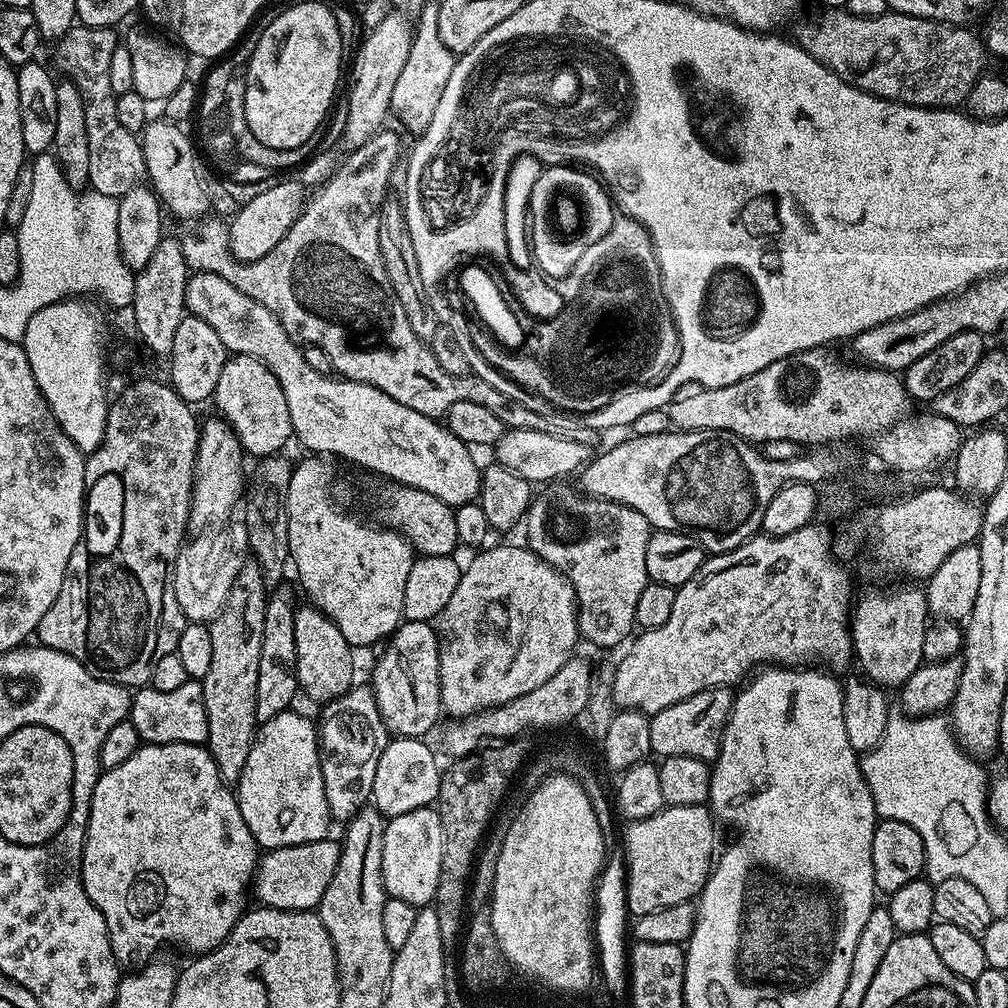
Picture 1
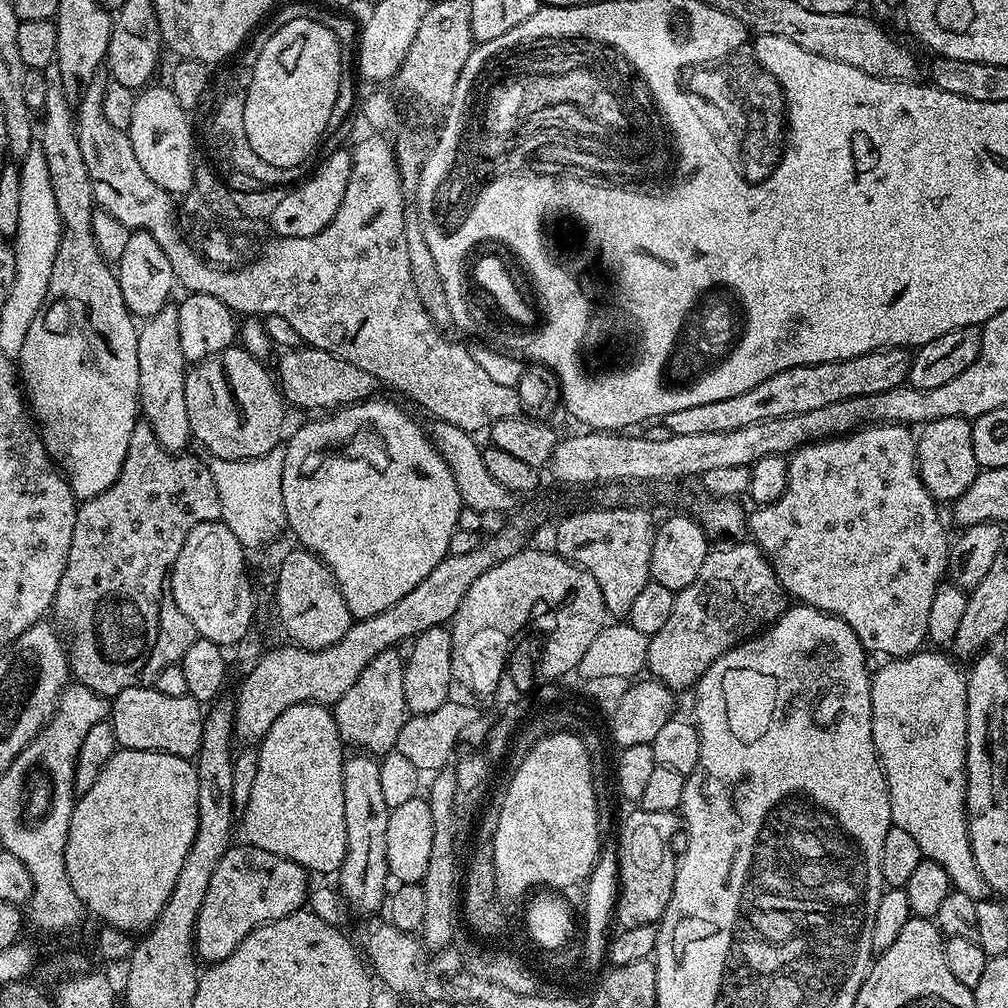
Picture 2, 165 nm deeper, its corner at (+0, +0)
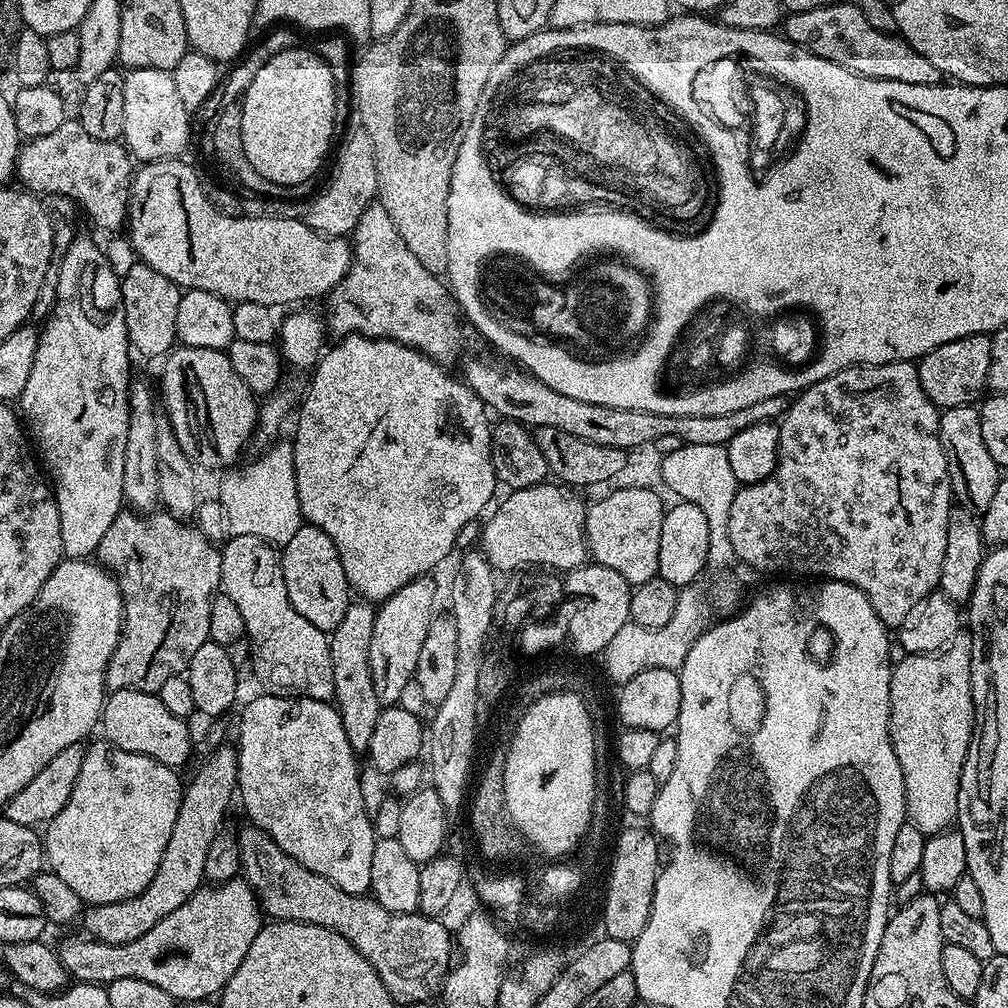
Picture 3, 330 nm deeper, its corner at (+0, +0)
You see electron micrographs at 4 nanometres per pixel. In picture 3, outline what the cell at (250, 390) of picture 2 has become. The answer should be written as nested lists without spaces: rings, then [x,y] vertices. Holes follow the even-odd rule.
[[[180,346],[167,353],[164,362],[164,377],[160,380],[161,386],[164,387],[164,396],[162,392],[162,406],[163,409],[165,406],[168,410],[168,416],[166,416],[167,421],[172,425],[174,434],[178,438],[178,446],[182,446],[182,450],[186,450],[186,458],[190,458],[192,463],[201,469],[224,467],[224,469],[227,469],[229,466],[235,465],[237,463],[235,460],[239,458],[240,451],[247,446],[248,440],[250,444],[256,431],[256,422],[258,419],[258,397],[256,393],[250,390],[250,386],[246,386],[246,382],[242,382],[242,378],[238,378],[238,374],[234,374],[234,366],[230,366],[230,358],[228,357],[227,351],[219,348],[185,348]]]

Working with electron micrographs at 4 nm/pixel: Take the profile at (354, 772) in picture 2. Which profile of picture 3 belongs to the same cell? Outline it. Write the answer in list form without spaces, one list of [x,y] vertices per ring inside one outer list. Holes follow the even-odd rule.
[[[363,598],[357,599],[349,603],[342,622],[338,622],[329,639],[330,658],[333,659],[334,707],[342,718],[346,738],[350,738],[350,746],[357,754],[367,753],[382,711],[370,674],[370,634],[374,634],[375,617],[376,608]]]

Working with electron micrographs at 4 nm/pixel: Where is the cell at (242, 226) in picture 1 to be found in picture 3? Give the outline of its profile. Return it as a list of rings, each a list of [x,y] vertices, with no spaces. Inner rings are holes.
[[[356,122],[345,127],[343,132],[344,137],[341,140],[339,137],[338,147],[334,152],[336,165],[332,168],[332,177],[324,189],[320,188],[311,197],[312,205],[308,208],[308,216],[306,215],[306,223],[314,231],[321,232],[324,236],[341,238],[347,237],[356,229],[364,211],[378,196],[378,166],[374,158],[374,142],[370,142],[367,128]]]

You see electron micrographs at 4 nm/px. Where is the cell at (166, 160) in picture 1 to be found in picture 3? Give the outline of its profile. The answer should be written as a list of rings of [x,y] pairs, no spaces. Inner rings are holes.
[[[129,68],[122,82],[122,143],[137,161],[175,160],[183,157],[192,136],[190,113],[182,106],[171,72]]]

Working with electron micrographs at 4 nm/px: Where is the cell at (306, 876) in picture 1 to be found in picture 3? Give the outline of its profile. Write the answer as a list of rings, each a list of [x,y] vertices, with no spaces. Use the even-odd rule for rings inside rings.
[[[237,878],[227,880],[225,884],[201,886],[189,900],[178,906],[178,910],[174,910],[174,914],[166,914],[166,918],[162,918],[154,930],[146,930],[146,934],[142,934],[142,938],[134,938],[134,942],[104,944],[91,938],[64,940],[58,944],[58,955],[69,977],[76,982],[107,986],[122,978],[138,978],[158,986],[158,990],[166,990],[166,994],[170,994],[170,998],[177,1002],[211,1001],[219,997],[226,982],[230,982],[234,970],[242,966],[246,950],[250,950],[254,938],[260,933],[260,916],[262,917],[260,899],[247,880]]]

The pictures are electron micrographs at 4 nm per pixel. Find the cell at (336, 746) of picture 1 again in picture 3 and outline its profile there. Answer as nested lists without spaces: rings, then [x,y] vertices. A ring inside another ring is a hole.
[[[431,575],[419,576],[402,586],[402,590],[390,594],[390,598],[383,600],[376,608],[374,634],[370,634],[370,674],[381,705],[399,705],[402,686],[416,675],[418,654],[422,654],[426,633],[437,611],[436,584],[432,579]]]

